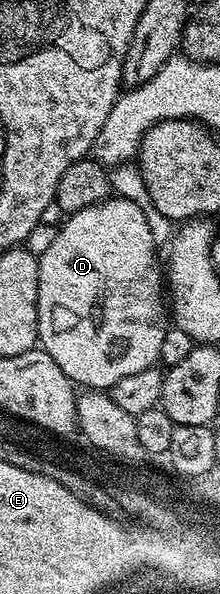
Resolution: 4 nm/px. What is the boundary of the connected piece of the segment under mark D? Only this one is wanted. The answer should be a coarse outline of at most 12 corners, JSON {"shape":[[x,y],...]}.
{"shape":[[110,196],[40,254],[37,336],[90,391],[171,325],[146,209]]}

